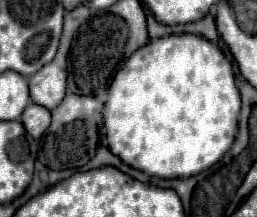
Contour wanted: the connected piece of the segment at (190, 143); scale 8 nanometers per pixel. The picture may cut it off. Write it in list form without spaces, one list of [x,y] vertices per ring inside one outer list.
[[[195,34],[151,40],[115,74],[105,102],[109,150],[125,164],[159,178],[189,178],[211,168],[237,134],[241,96],[225,54]]]

